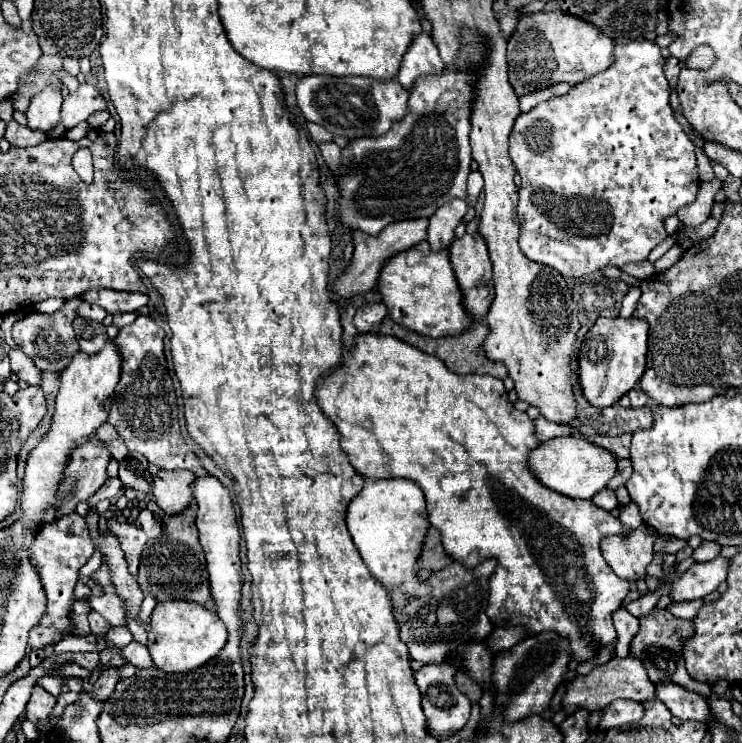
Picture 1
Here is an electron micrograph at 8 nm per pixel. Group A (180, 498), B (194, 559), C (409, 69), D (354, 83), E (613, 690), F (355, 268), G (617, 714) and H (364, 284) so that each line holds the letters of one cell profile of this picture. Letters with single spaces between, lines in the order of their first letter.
A
B
C
D
E
F H
G

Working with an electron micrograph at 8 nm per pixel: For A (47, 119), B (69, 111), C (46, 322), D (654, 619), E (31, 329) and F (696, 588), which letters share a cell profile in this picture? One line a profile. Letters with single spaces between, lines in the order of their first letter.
A
B
C E
D
F

